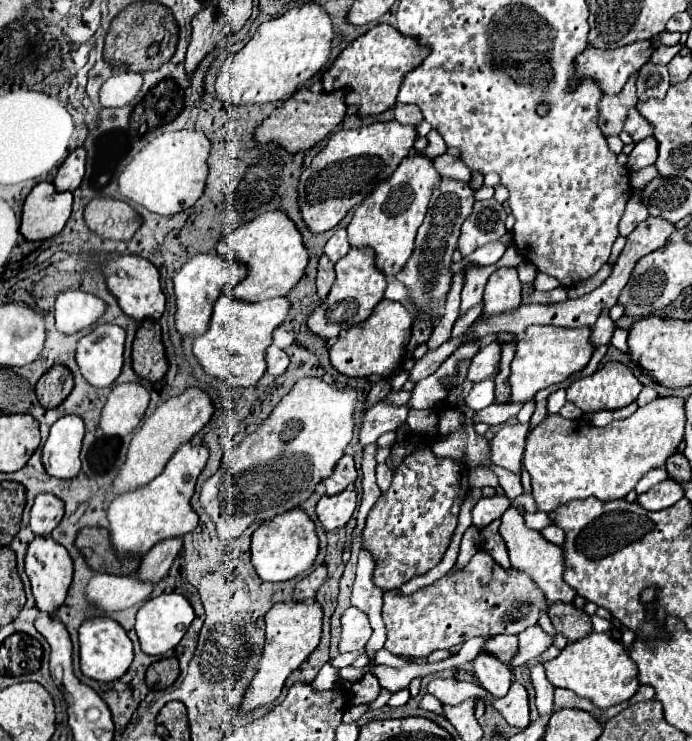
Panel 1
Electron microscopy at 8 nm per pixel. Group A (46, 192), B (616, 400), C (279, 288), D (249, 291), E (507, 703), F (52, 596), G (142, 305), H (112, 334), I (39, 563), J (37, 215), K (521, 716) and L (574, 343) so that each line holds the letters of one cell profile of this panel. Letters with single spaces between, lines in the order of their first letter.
A J
B
C D
E K
F I
G
H
L

